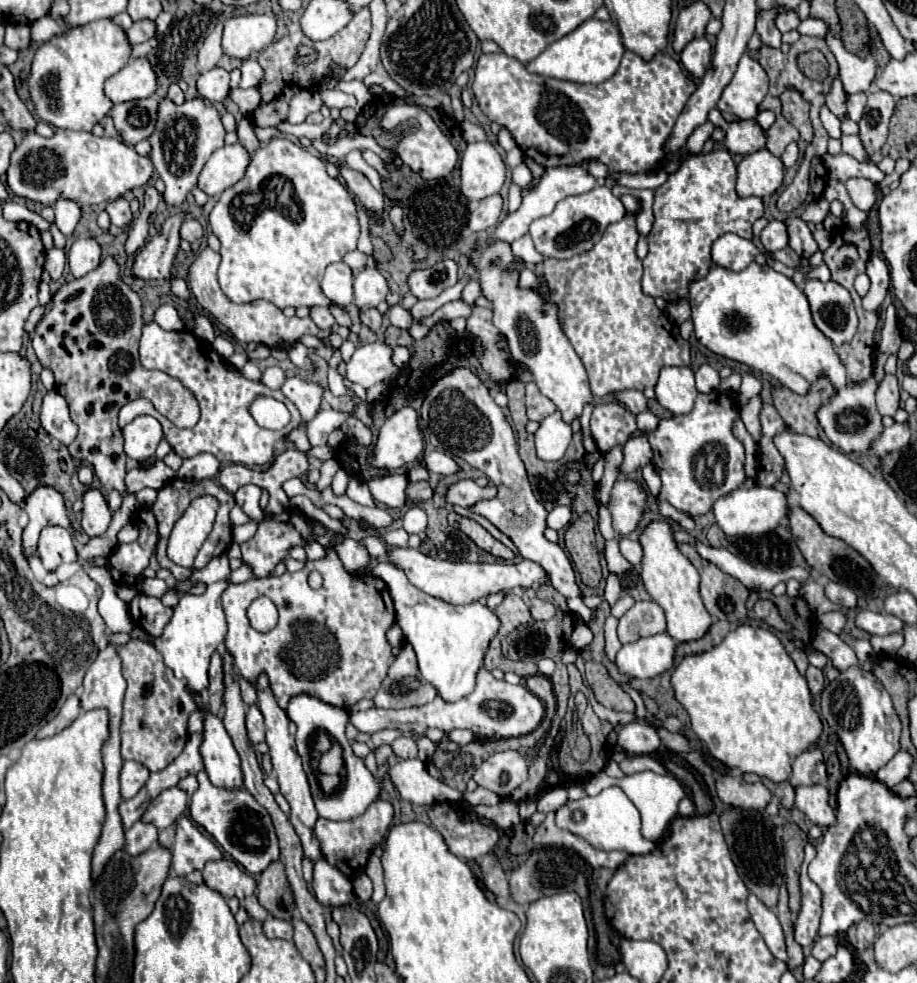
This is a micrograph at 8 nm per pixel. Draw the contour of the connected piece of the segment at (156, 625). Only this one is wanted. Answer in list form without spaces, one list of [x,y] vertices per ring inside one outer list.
[[[138,594],[130,602],[130,616],[132,616],[132,622],[140,626],[146,634],[160,638],[164,632],[164,626],[168,624],[172,616],[172,608],[164,606],[158,598]]]

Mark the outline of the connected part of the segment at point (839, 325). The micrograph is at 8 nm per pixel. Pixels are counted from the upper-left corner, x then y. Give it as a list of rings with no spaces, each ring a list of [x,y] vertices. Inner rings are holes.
[[[808,280],[804,294],[810,302],[814,324],[834,340],[836,346],[850,342],[856,332],[858,316],[848,290],[836,282]]]

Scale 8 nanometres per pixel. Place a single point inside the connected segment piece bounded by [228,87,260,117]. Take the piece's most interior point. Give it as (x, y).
(244, 99)

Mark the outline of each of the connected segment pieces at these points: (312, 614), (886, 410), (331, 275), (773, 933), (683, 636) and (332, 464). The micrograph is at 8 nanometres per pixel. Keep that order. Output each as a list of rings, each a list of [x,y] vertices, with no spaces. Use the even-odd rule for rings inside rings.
[[[336,534],[332,546],[326,546],[326,556],[308,560],[298,572],[230,584],[220,598],[228,622],[226,648],[232,652],[238,672],[252,684],[260,672],[266,672],[282,708],[288,706],[292,696],[310,694],[326,704],[348,710],[358,700],[376,696],[388,666],[394,662],[386,640],[386,630],[394,622],[394,606],[386,584],[378,578],[348,574],[334,550],[342,540],[344,536]],[[310,570],[322,574],[322,588],[312,590],[308,586],[306,578]],[[258,596],[268,596],[280,614],[276,628],[268,634],[250,628],[246,618],[250,602]]]
[[[884,376],[876,390],[878,412],[882,416],[894,416],[900,404],[900,384],[896,376]]]
[[[344,262],[330,264],[322,276],[322,292],[334,304],[348,306],[354,300],[354,296],[352,296],[352,270]]]
[[[754,894],[748,896],[748,910],[750,910],[750,916],[752,916],[758,932],[762,934],[766,946],[770,948],[772,956],[786,962],[788,960],[786,944],[784,944],[784,934],[782,934],[778,916],[770,908],[766,908]]]
[[[652,522],[650,526],[644,528],[642,536],[640,536],[640,544],[644,548],[644,558],[640,564],[640,576],[642,582],[648,590],[648,594],[652,596],[652,600],[666,612],[666,620],[668,620],[668,634],[676,640],[676,642],[692,642],[702,638],[708,628],[712,626],[712,618],[706,612],[700,594],[698,594],[698,572],[696,568],[690,564],[690,560],[686,556],[680,554],[674,538],[672,538],[672,530],[666,522]]]
[[[334,456],[322,464],[322,468],[320,468],[322,476],[318,480],[318,490],[324,488],[324,486],[330,486],[330,482],[332,482],[332,478],[334,478],[334,474],[336,474],[338,468],[340,468],[340,464],[338,464],[338,460]]]

